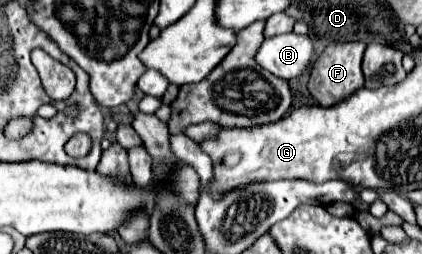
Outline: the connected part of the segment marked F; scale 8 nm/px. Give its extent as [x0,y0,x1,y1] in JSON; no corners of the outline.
[307,43,365,107]

